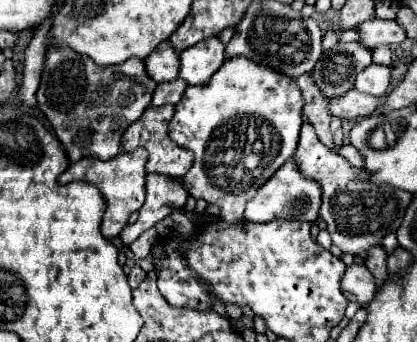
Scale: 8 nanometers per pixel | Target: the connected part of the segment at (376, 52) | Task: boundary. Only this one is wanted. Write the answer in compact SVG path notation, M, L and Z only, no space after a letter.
M379 45L372 50L372 60L379 65L389 66L392 62L392 51L387 45Z

